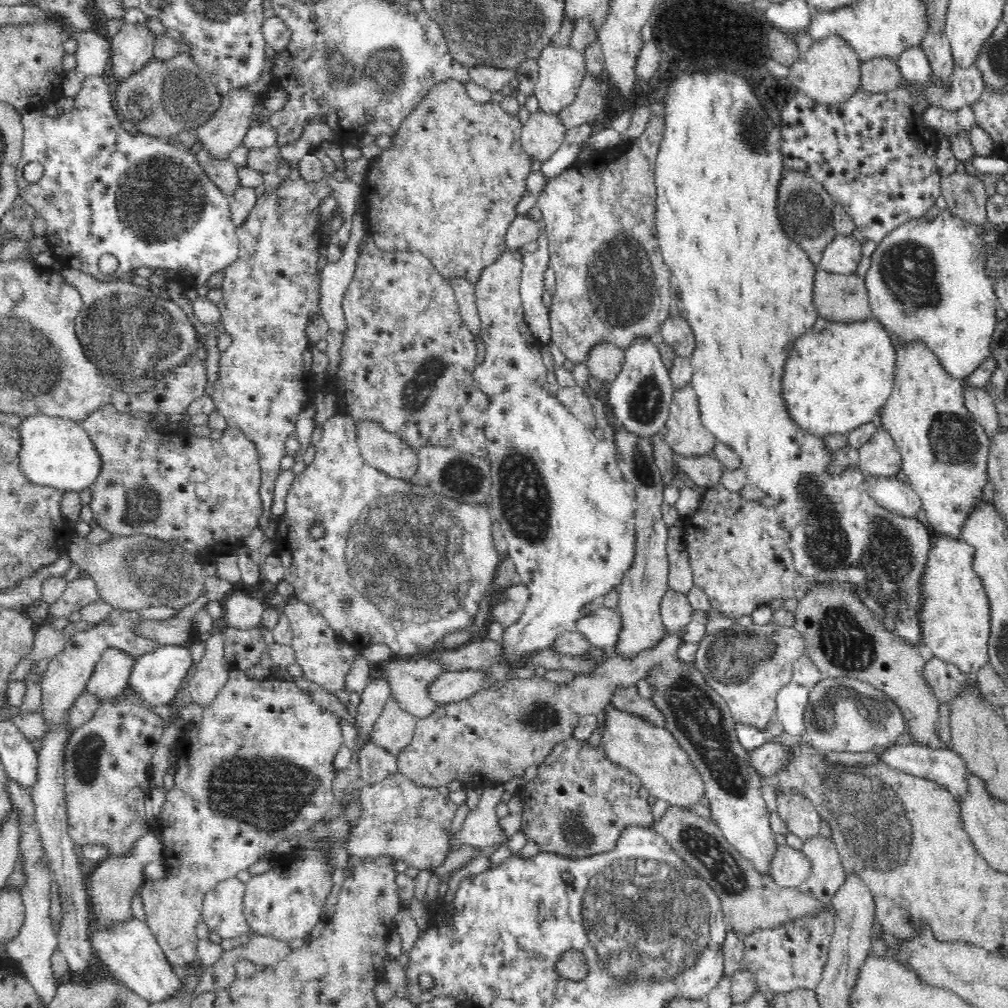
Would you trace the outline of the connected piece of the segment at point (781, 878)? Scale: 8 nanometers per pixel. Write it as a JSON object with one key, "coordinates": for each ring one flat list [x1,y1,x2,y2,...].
{"coordinates":[[786,845,776,846,768,862,767,876,778,887,800,887,808,878,810,863,800,850]]}

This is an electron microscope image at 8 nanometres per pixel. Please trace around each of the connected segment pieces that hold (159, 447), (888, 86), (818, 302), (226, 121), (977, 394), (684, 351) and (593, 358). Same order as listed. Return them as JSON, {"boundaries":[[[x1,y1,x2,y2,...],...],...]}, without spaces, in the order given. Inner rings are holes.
{"boundaries":[[[107,403,102,405,97,410,94,410,92,414,88,414,88,417,84,418,83,421,84,429,91,434,92,439,94,439,95,446,100,452,103,467,96,479,96,482,90,486,92,500,90,503,90,508,94,512,94,518,98,524,114,534,114,536,143,536,152,537,154,540,164,541,166,544,174,544,179,547,183,547,187,551,200,551,200,550,220,550,223,547,227,547,227,543,235,543,236,540,242,540,251,536,251,532,260,529,261,521,265,518,264,514,267,514,266,507,264,507,264,499,260,495,260,488,262,488,262,473,261,465,258,459,257,449,255,442,244,433,244,430,237,428,236,426,226,426,220,434,220,438,210,438,208,436,192,436,192,434,186,432,178,437,171,436,166,437,161,432,155,432,150,428,148,423,144,420,138,420,134,418,129,413,122,413,118,411,114,405],[140,484,146,484,150,486,154,492,158,492,160,496,160,510,158,514,154,516,154,520,144,520,144,522,138,522,134,524,132,518,126,516,126,510,124,510,124,504,126,504,126,492,128,488,132,486,140,486]],[[878,55,861,61,861,84,864,90,885,93,904,84,897,58]],[[815,267,811,297,818,316,825,319,851,321,872,315,864,279,855,272,833,273]],[[232,89,221,102,220,110,204,123,204,126,196,127,193,132,196,136,196,146,204,150,208,160,228,161,232,156,232,150,241,145,242,137,246,129,251,125,249,114,251,113,251,93,244,89]],[[966,388,963,392,965,408,971,418,988,434,996,431,1000,425,996,404,987,391,983,388]],[[680,316,669,317,659,326,657,337,676,355,688,357,693,353,695,340,690,325]],[[604,342,602,345,592,348,585,364,592,376,598,378,602,383,608,384,614,381,624,363,625,350,623,347]]]}

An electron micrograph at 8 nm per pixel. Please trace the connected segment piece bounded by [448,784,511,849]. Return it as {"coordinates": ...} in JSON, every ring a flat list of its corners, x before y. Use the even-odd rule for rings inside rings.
{"coordinates":[[498,784,496,787,484,788,482,795,480,796,479,805,472,811,468,812,462,829,455,835,455,839,449,840,448,849,460,842,470,843,478,848,502,848,506,842,510,840,510,835,506,832,506,829,500,825,500,817,496,814,495,808,500,804,502,800,502,794,505,790,502,784]]}

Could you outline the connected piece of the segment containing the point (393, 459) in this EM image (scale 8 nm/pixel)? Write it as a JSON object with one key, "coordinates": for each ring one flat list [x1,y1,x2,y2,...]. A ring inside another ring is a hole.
{"coordinates":[[372,423,357,428,357,441,363,462,400,482,412,482,419,469,416,450,401,438,388,434]]}

